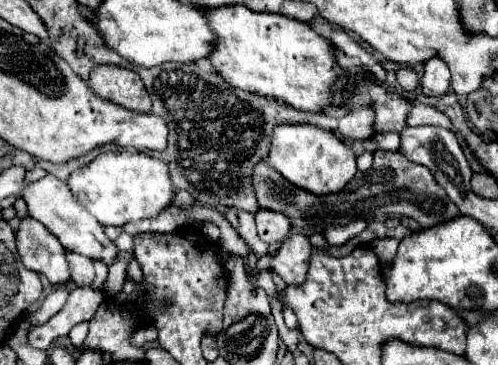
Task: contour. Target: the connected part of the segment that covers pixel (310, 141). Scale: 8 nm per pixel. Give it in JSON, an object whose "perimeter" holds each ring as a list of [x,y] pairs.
{"perimeter":[[[304,123],[274,127],[266,161],[290,183],[318,195],[338,193],[338,189],[342,189],[346,181],[352,179],[358,171],[356,157],[350,145],[342,143],[332,131],[324,131]]]}

